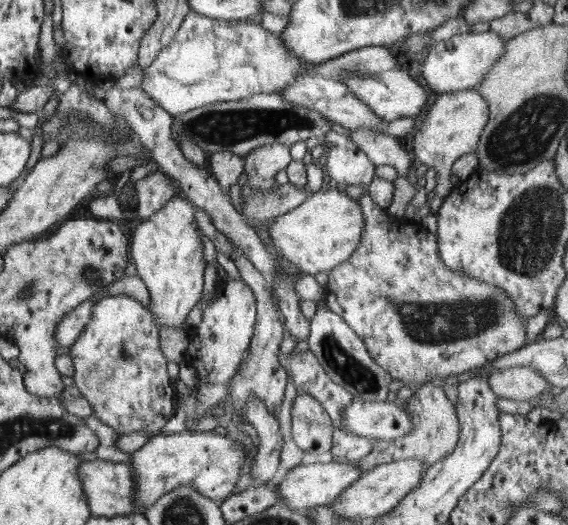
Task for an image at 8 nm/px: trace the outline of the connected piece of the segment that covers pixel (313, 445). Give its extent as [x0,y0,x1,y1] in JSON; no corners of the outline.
[291,394,333,458]

